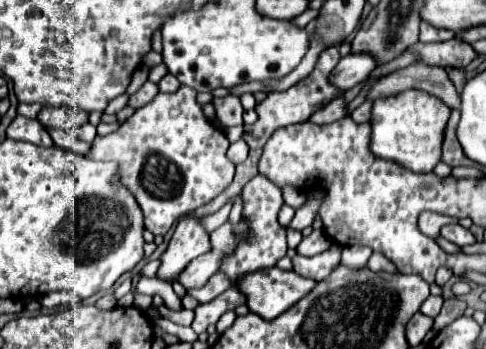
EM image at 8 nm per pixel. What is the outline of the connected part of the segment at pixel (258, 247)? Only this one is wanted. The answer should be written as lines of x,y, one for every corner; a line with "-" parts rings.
257,174
255,178
251,178
245,188
243,188
243,200
245,200
245,210
243,216
249,220
251,224
251,236
249,242
241,244
235,254
231,258
227,258
221,266
221,272
225,272
231,280
245,276
249,272
255,272
259,268
271,268
277,264
277,260
281,260
287,252
287,240
285,240
285,228
279,226
277,222
277,212
283,206
283,196
281,196
281,188
277,184
273,184
267,176

